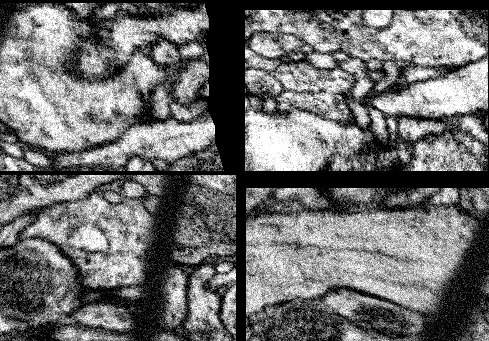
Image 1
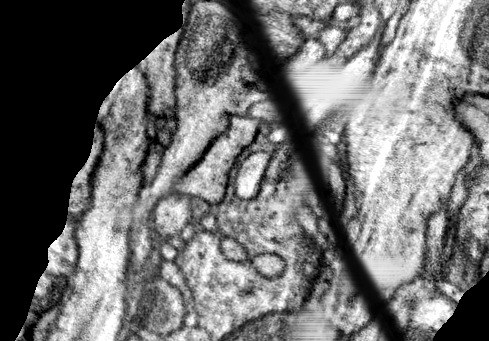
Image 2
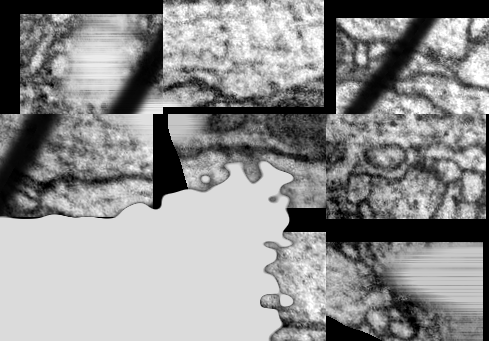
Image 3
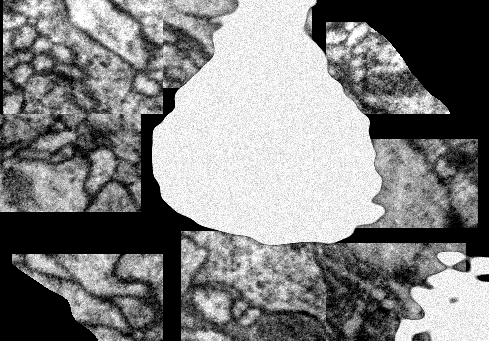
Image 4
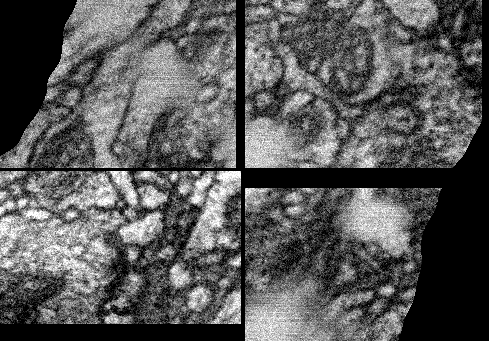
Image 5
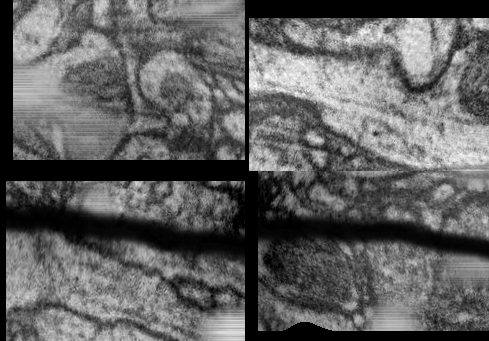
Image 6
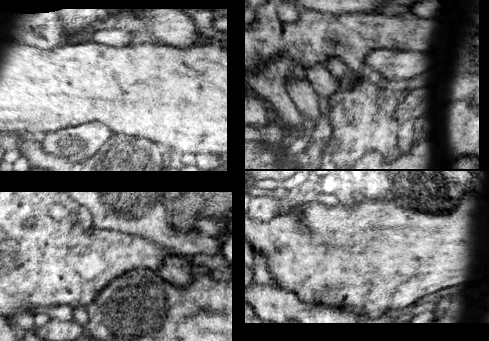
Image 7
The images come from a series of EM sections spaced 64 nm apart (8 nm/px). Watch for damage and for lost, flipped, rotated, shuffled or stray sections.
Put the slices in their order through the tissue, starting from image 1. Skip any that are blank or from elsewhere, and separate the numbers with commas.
1, 7, 3, 4, 2, 6, 5

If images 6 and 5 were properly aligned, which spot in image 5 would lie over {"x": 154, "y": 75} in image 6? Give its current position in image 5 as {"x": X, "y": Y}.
{"x": 322, "y": 115}

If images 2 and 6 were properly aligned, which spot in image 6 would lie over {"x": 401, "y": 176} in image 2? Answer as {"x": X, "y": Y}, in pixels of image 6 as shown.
{"x": 332, "y": 88}

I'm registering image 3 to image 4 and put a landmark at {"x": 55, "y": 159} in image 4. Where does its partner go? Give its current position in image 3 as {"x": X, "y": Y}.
{"x": 337, "y": 248}

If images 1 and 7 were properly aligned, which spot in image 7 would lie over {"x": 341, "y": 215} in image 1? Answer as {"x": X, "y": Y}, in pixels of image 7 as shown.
{"x": 45, "y": 50}

